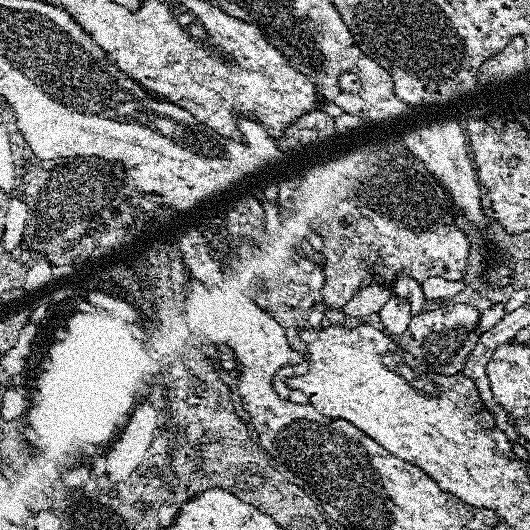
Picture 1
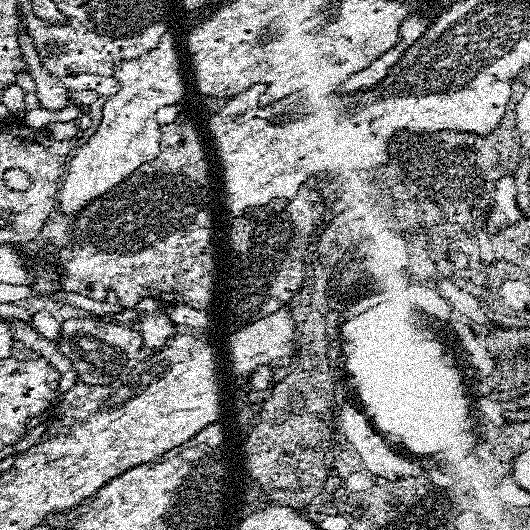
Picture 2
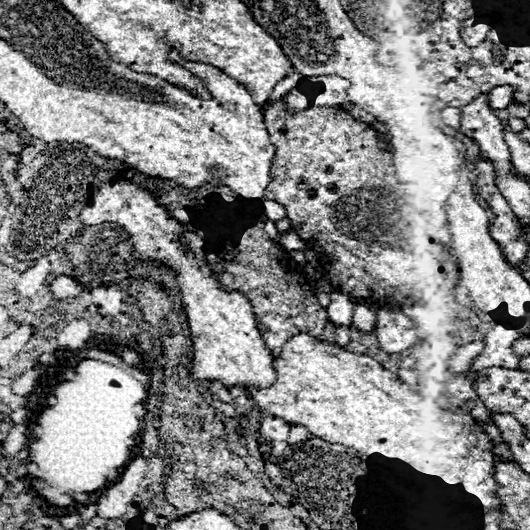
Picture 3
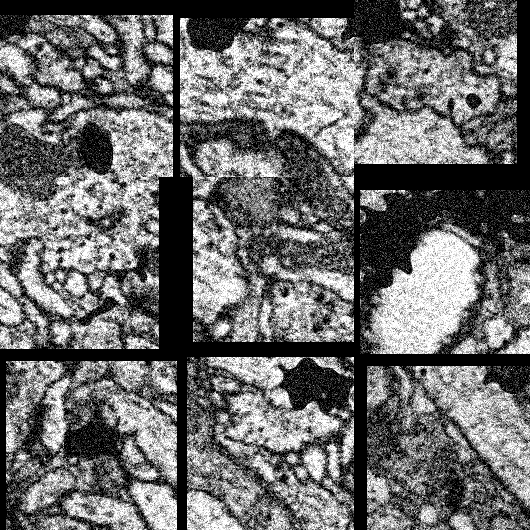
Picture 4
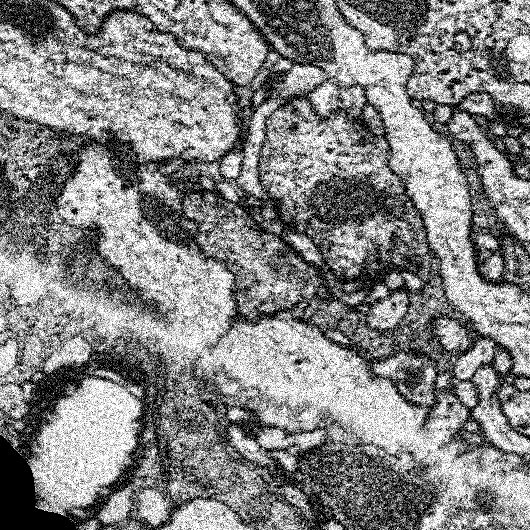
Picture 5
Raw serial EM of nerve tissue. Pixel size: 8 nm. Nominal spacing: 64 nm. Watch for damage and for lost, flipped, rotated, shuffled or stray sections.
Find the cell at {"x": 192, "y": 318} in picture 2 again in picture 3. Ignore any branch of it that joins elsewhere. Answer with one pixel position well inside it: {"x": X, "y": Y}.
{"x": 364, "y": 316}

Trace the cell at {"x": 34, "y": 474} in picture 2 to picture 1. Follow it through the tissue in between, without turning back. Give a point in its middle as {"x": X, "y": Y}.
{"x": 356, "y": 374}

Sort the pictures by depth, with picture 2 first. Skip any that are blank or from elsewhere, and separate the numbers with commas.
2, 1, 3, 5, 4

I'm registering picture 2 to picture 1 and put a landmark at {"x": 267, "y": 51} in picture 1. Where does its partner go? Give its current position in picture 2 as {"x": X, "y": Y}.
{"x": 243, "y": 13}

